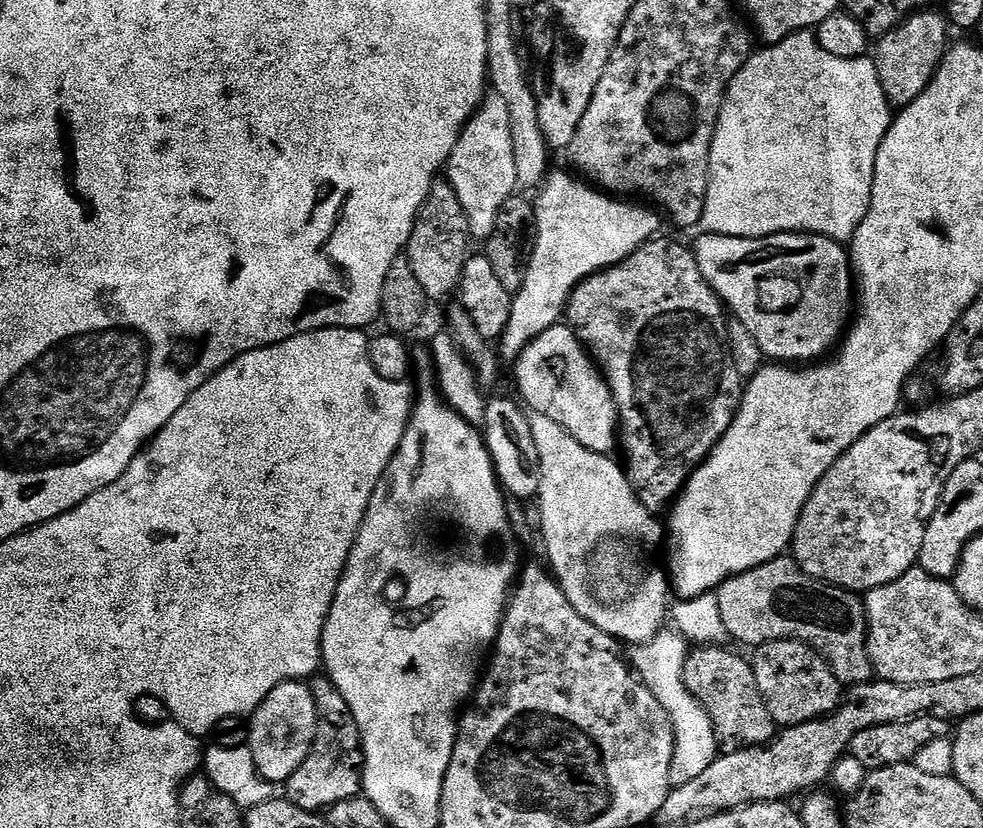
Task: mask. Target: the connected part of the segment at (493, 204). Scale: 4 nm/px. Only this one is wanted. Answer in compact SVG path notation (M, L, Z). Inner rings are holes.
M489 91L487 95L485 95L483 104L477 108L476 113L472 115L471 119L468 120L468 125L462 130L462 134L458 138L458 142L454 146L454 150L450 154L450 158L448 159L448 163L446 165L446 179L448 183L454 186L454 194L458 194L458 202L462 202L462 210L468 219L469 233L471 233L475 239L477 236L477 238L480 239L480 242L484 242L487 241L490 234L494 234L494 222L498 222L498 210L502 210L502 202L509 200L517 191L517 178L518 169L514 166L514 130L510 126L510 110L506 106L506 101L504 101L498 93Z

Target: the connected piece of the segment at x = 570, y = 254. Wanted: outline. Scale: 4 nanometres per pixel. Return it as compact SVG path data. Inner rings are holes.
M571 171L555 172L545 179L538 192L540 197L535 197L536 245L526 282L522 282L513 295L510 322L506 322L506 330L498 341L499 355L509 362L519 360L530 341L561 323L569 296L585 278L621 264L659 233L656 231L660 228L661 217L651 207L643 208L640 202L623 204L620 201L623 199L597 190Z

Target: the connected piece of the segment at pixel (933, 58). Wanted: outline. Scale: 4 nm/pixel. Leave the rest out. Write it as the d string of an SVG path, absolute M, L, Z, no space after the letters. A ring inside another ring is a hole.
M921 10L913 12L896 28L879 37L874 44L874 59L878 78L882 82L882 90L886 94L889 105L899 110L910 106L940 69L944 54L950 47L950 25L948 17L940 10Z

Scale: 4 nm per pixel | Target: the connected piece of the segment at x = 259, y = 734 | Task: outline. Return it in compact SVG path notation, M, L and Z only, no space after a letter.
M304 682L283 684L274 690L250 717L247 747L252 749L257 770L269 783L280 786L306 762L316 736L316 707L311 687Z

